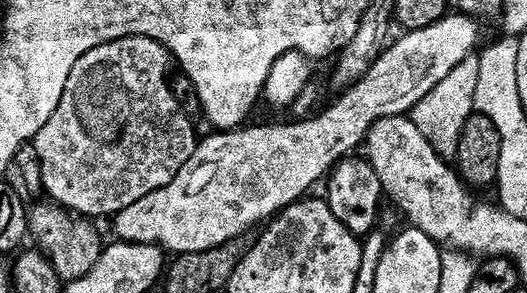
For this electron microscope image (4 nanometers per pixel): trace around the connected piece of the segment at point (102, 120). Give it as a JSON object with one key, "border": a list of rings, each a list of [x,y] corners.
{"border":[[[119,37],[86,51],[86,55],[82,55],[82,59],[78,59],[78,63],[74,63],[74,71],[70,71],[70,79],[66,79],[66,87],[62,99],[58,103],[58,111],[54,111],[54,115],[50,115],[46,127],[42,127],[42,131],[38,131],[38,135],[34,139],[38,159],[42,163],[44,192],[56,205],[88,219],[108,216],[111,218],[113,215],[121,213],[126,207],[130,207],[130,203],[138,203],[142,199],[146,199],[146,195],[169,185],[178,175],[178,171],[182,171],[182,167],[186,167],[186,163],[192,158],[194,148],[194,140],[192,141],[194,121],[182,111],[182,107],[178,103],[176,93],[172,89],[172,81],[170,76],[168,77],[168,61],[170,65],[168,49],[154,39]]]}

